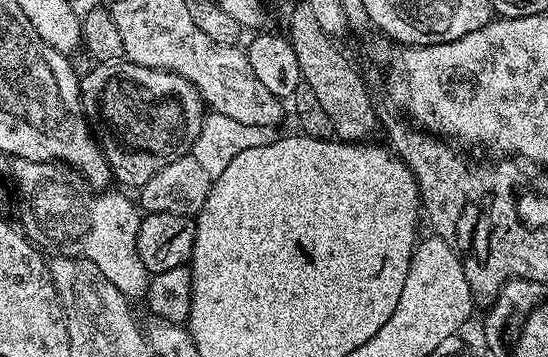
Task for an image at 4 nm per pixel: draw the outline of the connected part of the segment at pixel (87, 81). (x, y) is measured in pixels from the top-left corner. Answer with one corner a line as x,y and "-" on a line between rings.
122,58
110,64
97,64
94,69
90,76
80,77
81,94
85,98
93,95
106,126
113,131
113,136
117,139
117,156
109,156
109,169
113,171
113,180
126,184
133,190
140,190
160,168
167,166
167,162
192,153
195,138
199,138
203,130
207,105
190,80
162,68
139,66

